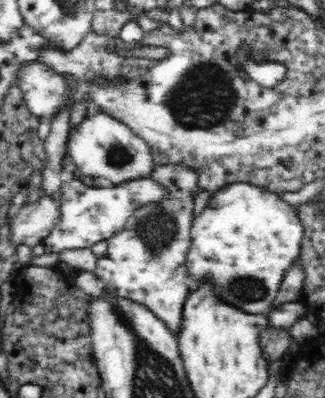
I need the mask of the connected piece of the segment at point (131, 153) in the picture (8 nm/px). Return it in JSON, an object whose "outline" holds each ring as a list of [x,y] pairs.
{"outline":[[[104,112],[84,118],[75,134],[69,137],[68,150],[82,175],[100,178],[105,185],[112,187],[122,187],[124,183],[150,179],[156,167],[148,144],[134,134],[125,123]]]}

